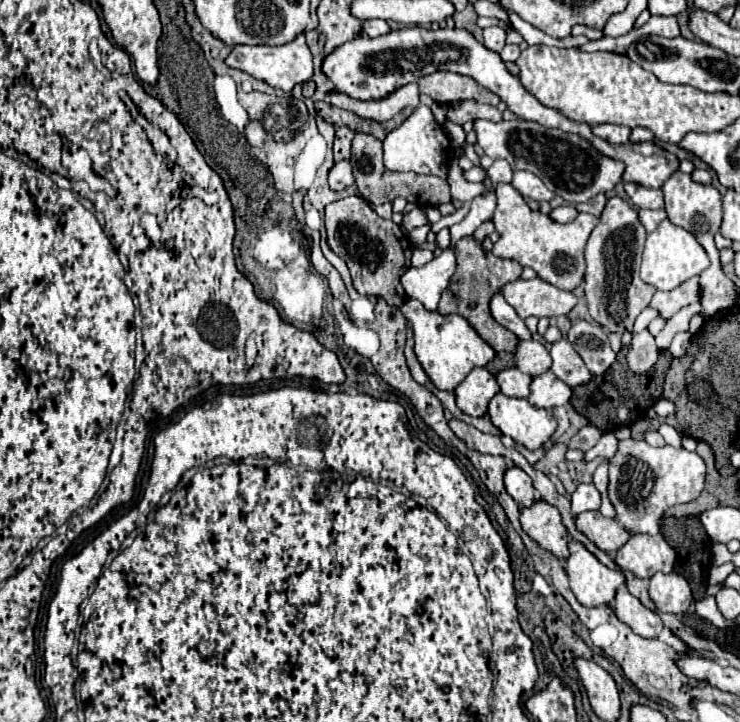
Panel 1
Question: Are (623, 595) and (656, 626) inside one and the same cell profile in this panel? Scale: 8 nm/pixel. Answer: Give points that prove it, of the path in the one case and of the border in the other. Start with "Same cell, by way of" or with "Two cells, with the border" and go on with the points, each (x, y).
Same cell, by way of (639, 609)

